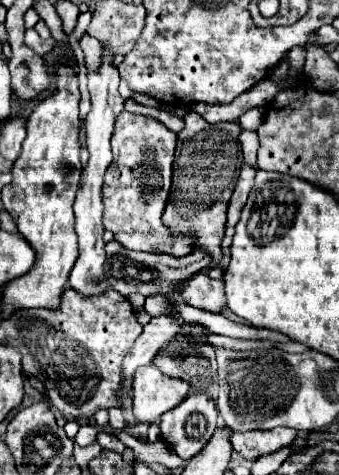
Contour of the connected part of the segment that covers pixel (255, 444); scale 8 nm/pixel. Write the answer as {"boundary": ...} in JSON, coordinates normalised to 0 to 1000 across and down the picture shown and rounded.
{"boundary":[[[814,899],[802,907],[726,907],[726,912],[684,912],[684,941],[720,966],[761,966],[791,958],[838,937],[855,937],[873,920],[873,907],[850,899]]]}

